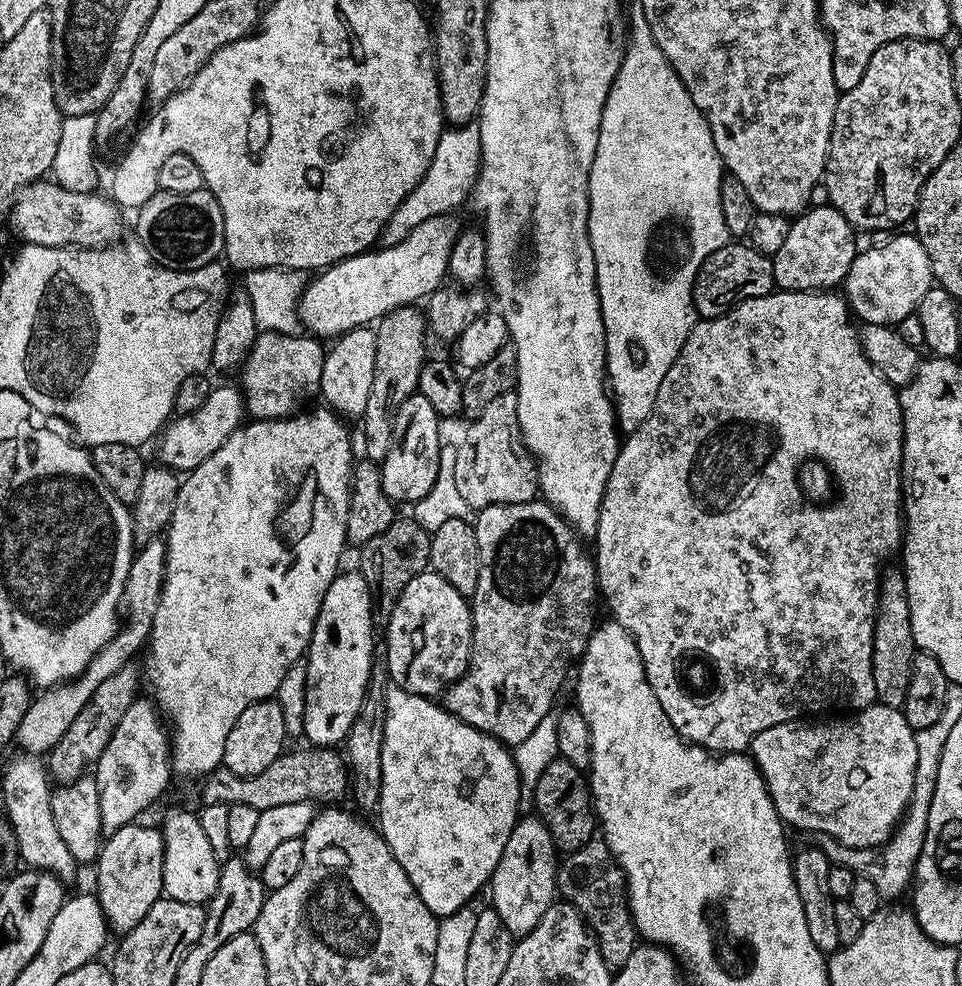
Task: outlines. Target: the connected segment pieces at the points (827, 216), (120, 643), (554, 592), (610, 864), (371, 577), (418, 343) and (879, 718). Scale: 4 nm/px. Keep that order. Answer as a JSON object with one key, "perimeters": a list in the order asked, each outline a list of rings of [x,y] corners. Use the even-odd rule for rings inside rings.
{"perimeters":[[[[809,207],[799,213],[792,220],[786,243],[772,257],[776,288],[786,292],[819,292],[843,285],[858,253],[855,235],[851,222],[834,207]]],[[[157,538],[141,545],[130,562],[130,574],[126,574],[126,586],[122,590],[122,623],[119,625],[116,637],[102,650],[94,654],[92,661],[86,666],[86,670],[80,673],[75,680],[69,680],[63,684],[55,684],[52,688],[45,688],[39,693],[40,697],[33,699],[28,705],[26,714],[18,726],[14,740],[21,744],[23,751],[28,754],[47,754],[70,730],[70,722],[78,718],[78,713],[86,702],[90,702],[90,694],[110,678],[110,674],[118,674],[122,666],[135,661],[136,655],[141,655],[142,649],[147,645],[148,637],[152,634],[154,622],[154,610],[158,610],[158,602],[164,585],[164,563],[166,562],[167,543]]],[[[537,498],[530,502],[521,504],[495,504],[479,509],[474,516],[474,527],[478,538],[478,554],[480,555],[480,569],[478,570],[478,590],[470,597],[470,607],[472,609],[472,653],[468,669],[464,671],[464,677],[456,680],[448,691],[443,693],[442,703],[444,709],[450,714],[454,714],[462,722],[490,734],[505,746],[515,746],[526,742],[526,737],[534,731],[534,726],[542,722],[553,711],[552,703],[556,700],[556,695],[560,692],[560,687],[564,684],[564,679],[568,676],[568,667],[573,667],[574,662],[579,661],[583,656],[589,638],[594,631],[592,624],[592,611],[598,604],[598,585],[596,582],[596,566],[593,557],[583,548],[581,537],[576,535],[576,531],[571,528],[564,517],[550,507],[543,499]]],[[[594,838],[586,842],[586,846],[567,853],[556,870],[556,890],[582,914],[608,967],[619,970],[630,959],[630,954],[634,954],[638,933],[632,912],[628,909],[628,885],[624,871],[608,843],[603,838]]],[[[397,518],[392,521],[382,534],[370,538],[360,549],[358,570],[366,578],[366,586],[372,595],[372,626],[376,630],[387,629],[390,618],[394,614],[394,606],[398,606],[398,598],[402,590],[418,574],[426,571],[430,564],[430,533],[414,518]]],[[[405,306],[395,308],[383,320],[375,325],[377,338],[377,357],[374,361],[374,380],[371,383],[370,398],[362,417],[364,423],[363,459],[383,462],[386,450],[390,450],[390,438],[394,432],[394,418],[398,414],[398,406],[406,402],[406,398],[417,395],[418,374],[422,374],[422,366],[426,359],[424,353],[424,332],[426,336],[426,316],[419,307]]],[[[874,703],[869,708],[862,709],[848,718],[801,718],[792,720],[789,724],[779,724],[770,726],[770,730],[762,730],[752,740],[750,745],[750,755],[760,767],[762,778],[768,787],[768,793],[774,806],[778,810],[781,820],[785,825],[801,828],[804,832],[821,832],[821,837],[831,838],[840,844],[845,844],[851,848],[878,848],[885,844],[895,832],[897,824],[904,816],[904,809],[912,800],[912,791],[916,785],[916,763],[918,762],[918,746],[916,745],[916,732],[906,722],[903,711],[899,708],[891,708],[882,703]]]]}

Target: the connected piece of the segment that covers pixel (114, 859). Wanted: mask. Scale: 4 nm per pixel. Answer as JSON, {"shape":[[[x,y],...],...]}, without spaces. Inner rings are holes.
{"shape":[[[144,822],[130,823],[111,833],[103,841],[100,855],[94,861],[94,895],[101,904],[109,929],[116,934],[134,930],[134,926],[146,918],[146,910],[161,900],[164,890],[164,833],[159,827],[140,823]]]}

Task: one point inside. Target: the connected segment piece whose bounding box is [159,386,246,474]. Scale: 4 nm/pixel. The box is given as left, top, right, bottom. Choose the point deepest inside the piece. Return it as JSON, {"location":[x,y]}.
{"location":[188,441]}

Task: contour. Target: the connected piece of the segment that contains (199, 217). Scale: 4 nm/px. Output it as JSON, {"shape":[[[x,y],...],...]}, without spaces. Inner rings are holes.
{"shape":[[[207,188],[191,194],[153,192],[135,213],[135,239],[148,251],[150,258],[170,270],[198,270],[213,263],[224,251],[224,219],[218,198]]]}

